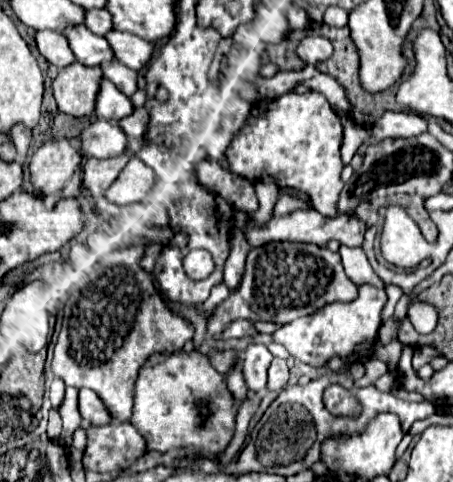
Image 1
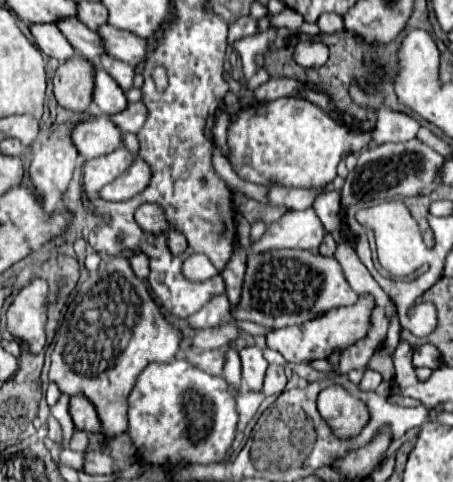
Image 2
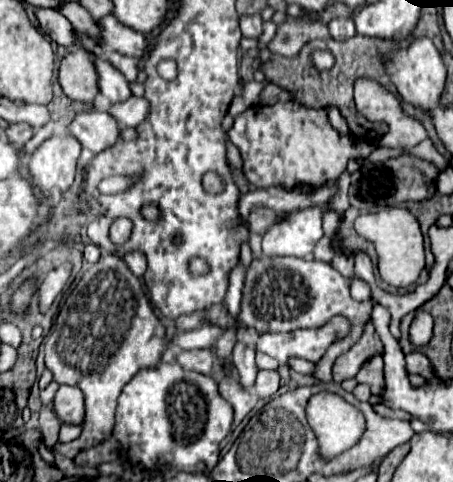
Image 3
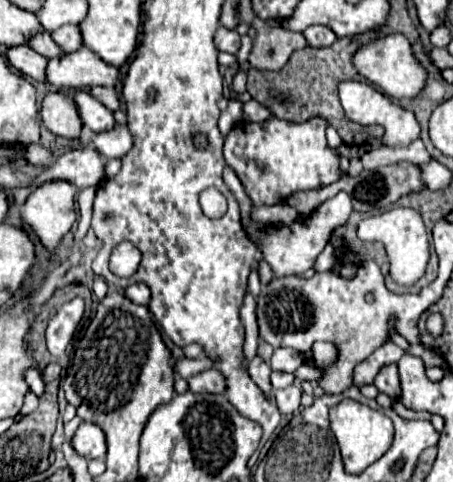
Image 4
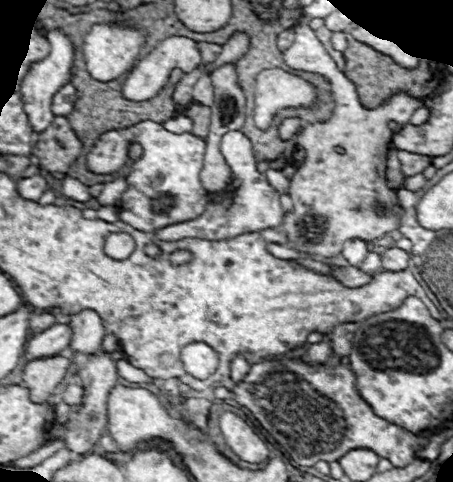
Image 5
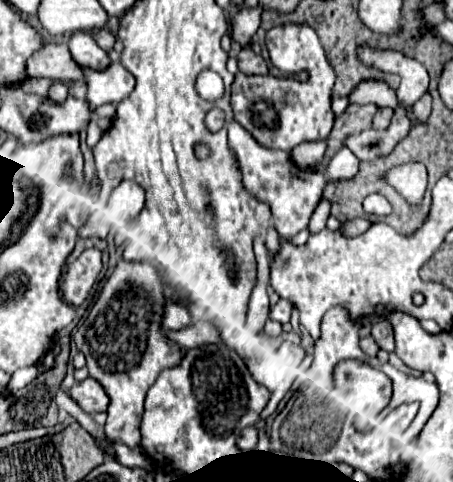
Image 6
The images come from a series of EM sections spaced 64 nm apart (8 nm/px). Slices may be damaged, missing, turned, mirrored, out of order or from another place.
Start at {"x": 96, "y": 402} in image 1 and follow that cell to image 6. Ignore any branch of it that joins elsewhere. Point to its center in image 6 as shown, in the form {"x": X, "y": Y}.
{"x": 92, "y": 397}

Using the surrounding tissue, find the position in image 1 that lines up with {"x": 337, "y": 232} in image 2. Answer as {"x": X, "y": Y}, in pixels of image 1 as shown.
{"x": 340, "y": 228}

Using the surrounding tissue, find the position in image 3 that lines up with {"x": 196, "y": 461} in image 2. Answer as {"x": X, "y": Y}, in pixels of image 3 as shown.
{"x": 183, "y": 459}

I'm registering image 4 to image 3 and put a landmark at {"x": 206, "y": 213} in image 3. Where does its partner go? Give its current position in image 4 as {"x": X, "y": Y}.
{"x": 208, "y": 235}

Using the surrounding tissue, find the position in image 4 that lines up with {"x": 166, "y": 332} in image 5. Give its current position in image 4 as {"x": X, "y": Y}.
{"x": 137, "y": 215}

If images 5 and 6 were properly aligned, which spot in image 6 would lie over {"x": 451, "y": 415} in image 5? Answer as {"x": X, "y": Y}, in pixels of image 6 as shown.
{"x": 171, "y": 464}

